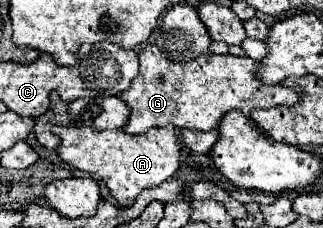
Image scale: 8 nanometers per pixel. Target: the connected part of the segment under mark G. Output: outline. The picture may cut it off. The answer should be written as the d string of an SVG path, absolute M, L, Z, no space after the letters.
M145 46L139 52L139 74L137 78L131 82L129 90L121 92L119 98L131 106L129 110L129 122L123 126L123 130L127 134L143 134L149 128L155 126L167 126L173 124L175 128L189 128L189 130L213 130L217 128L221 116L227 110L241 110L245 116L249 116L249 112L253 108L273 108L273 106L293 106L297 102L297 94L293 94L291 88L281 88L281 86L265 86L261 84L261 80L257 78L257 66L259 62L251 60L251 58L239 58L239 56L201 56L189 62L173 62L165 56L159 54L157 46Z

